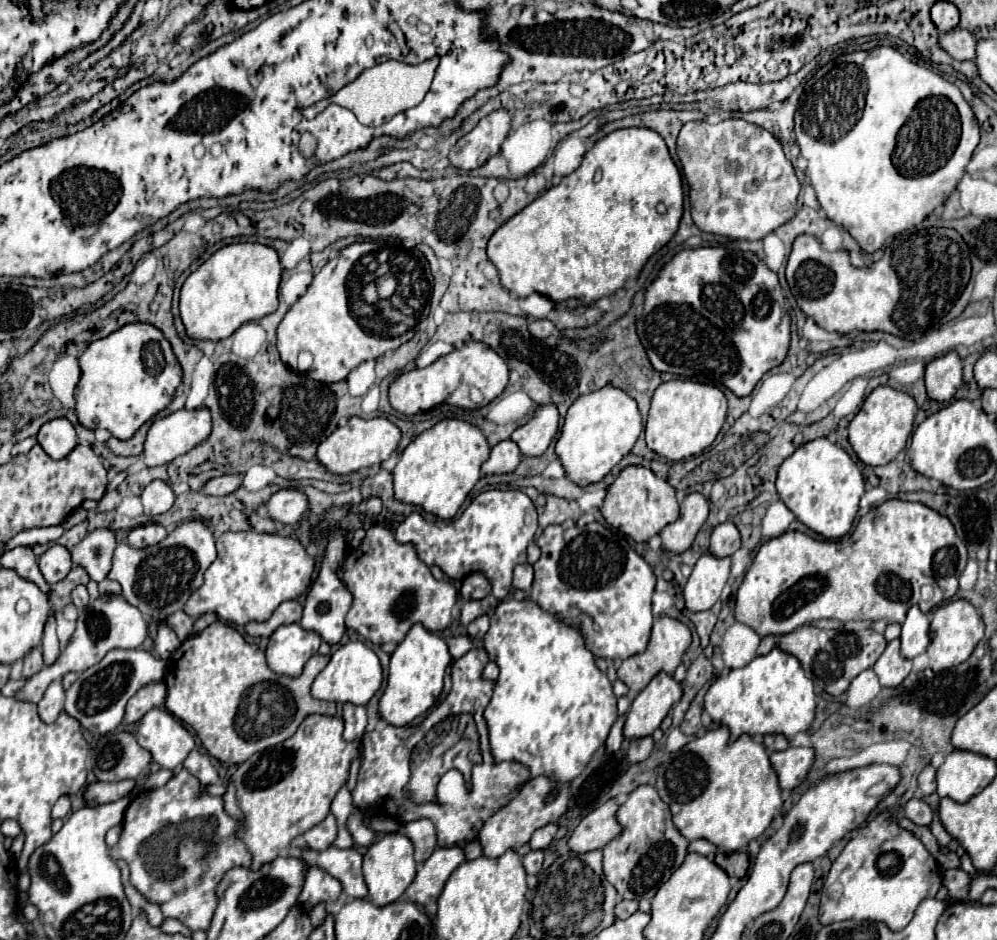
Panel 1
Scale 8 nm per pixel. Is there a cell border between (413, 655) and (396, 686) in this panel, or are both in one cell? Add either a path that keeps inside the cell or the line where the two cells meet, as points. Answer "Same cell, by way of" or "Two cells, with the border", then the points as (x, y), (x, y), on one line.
Same cell, by way of (408, 671)

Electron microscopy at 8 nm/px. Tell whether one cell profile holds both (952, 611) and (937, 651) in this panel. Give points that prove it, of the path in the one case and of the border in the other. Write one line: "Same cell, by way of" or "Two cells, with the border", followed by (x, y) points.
Same cell, by way of (945, 632)

